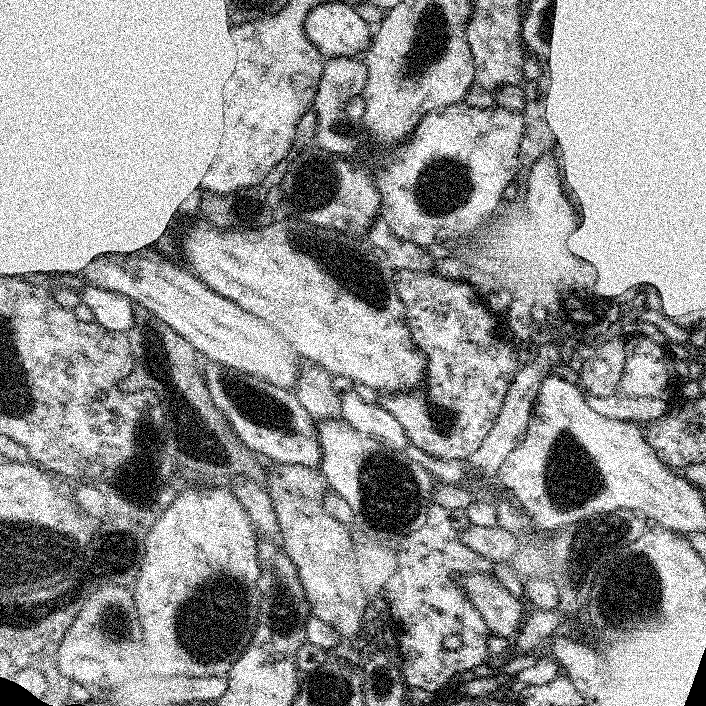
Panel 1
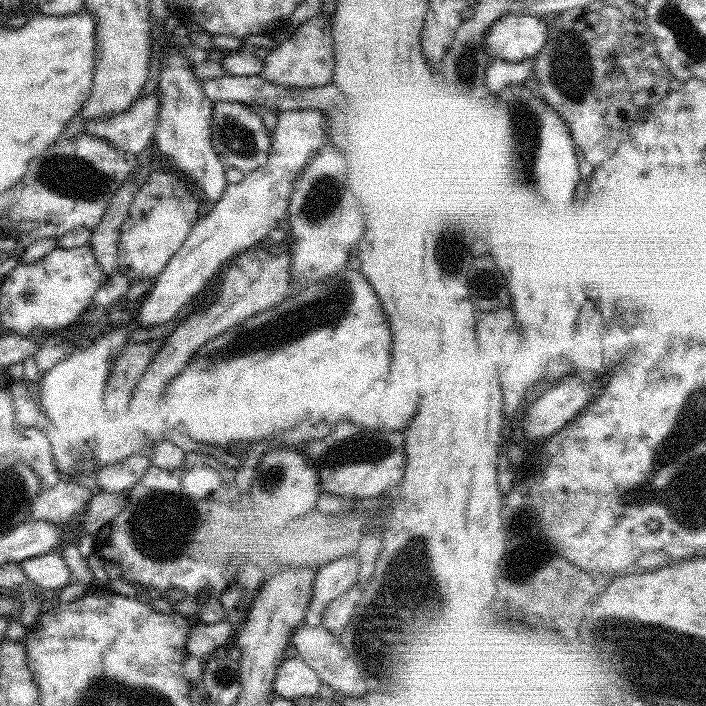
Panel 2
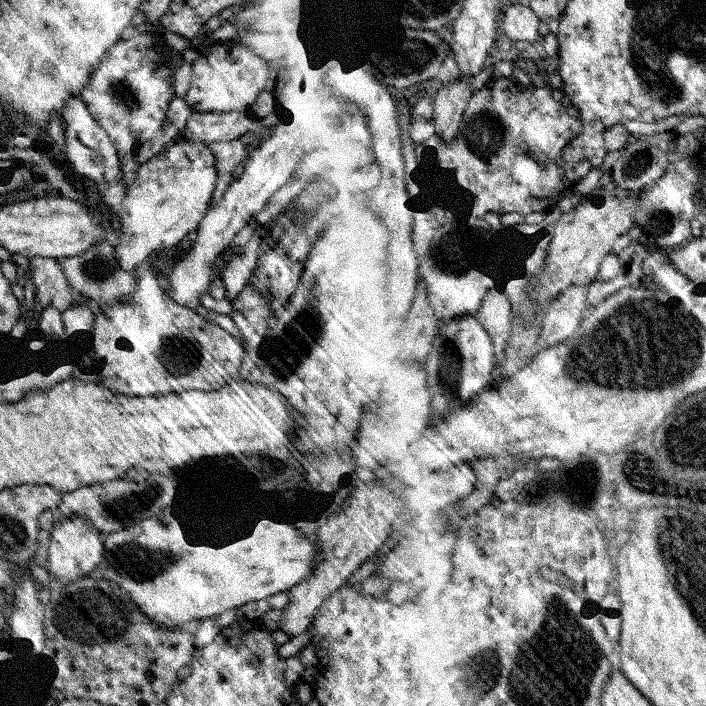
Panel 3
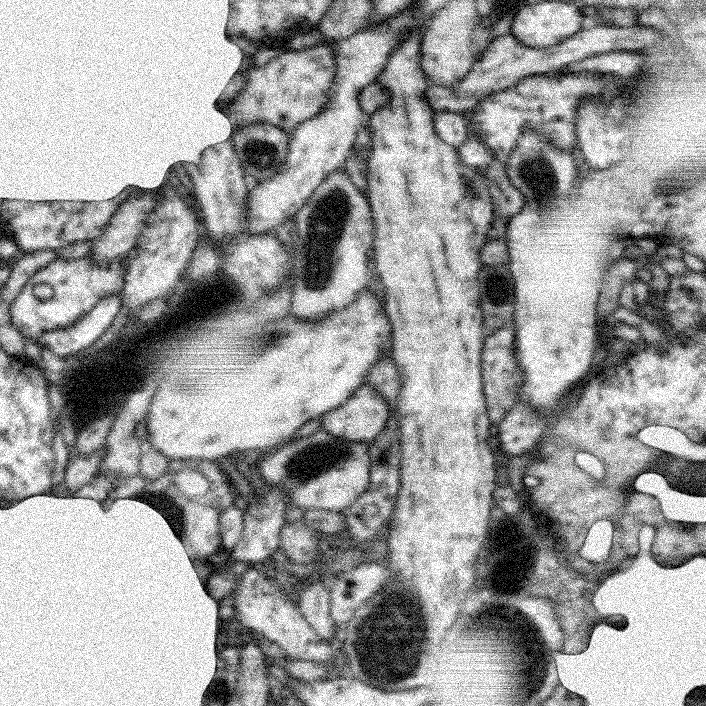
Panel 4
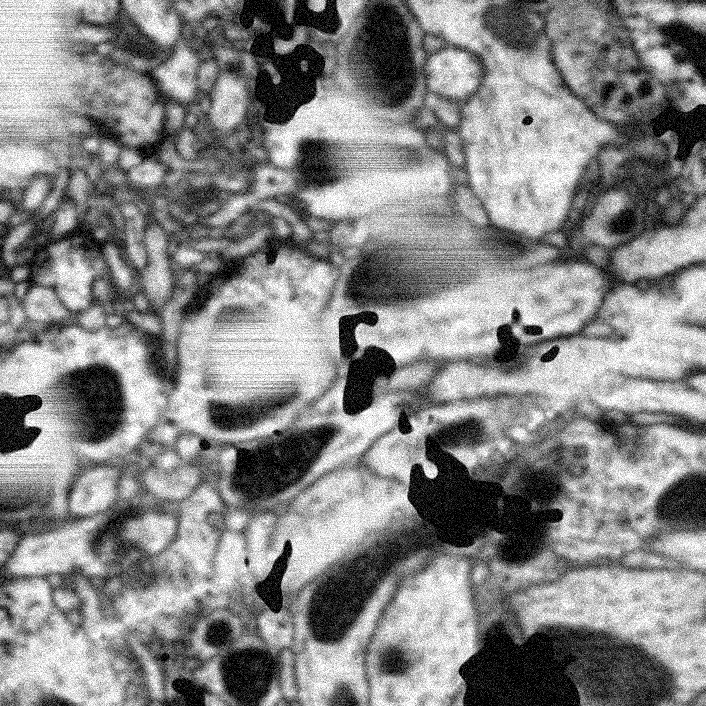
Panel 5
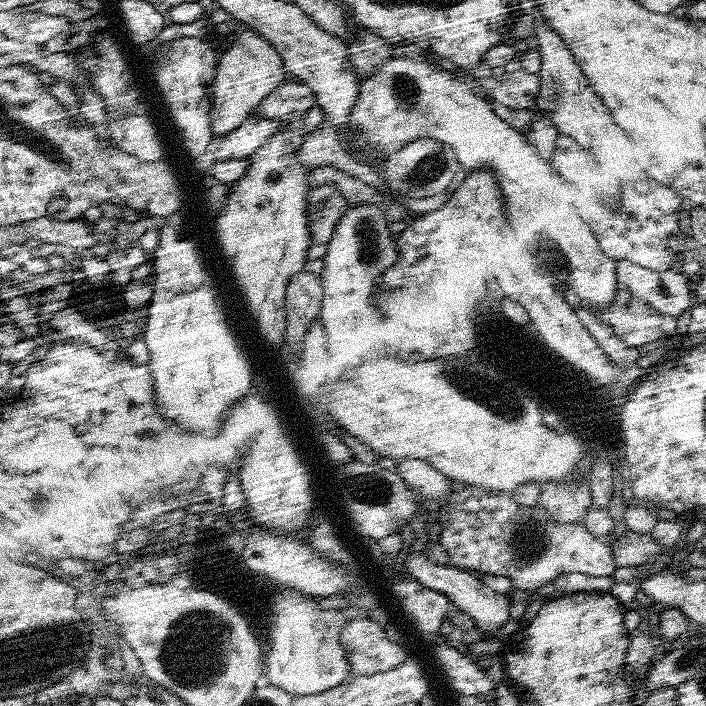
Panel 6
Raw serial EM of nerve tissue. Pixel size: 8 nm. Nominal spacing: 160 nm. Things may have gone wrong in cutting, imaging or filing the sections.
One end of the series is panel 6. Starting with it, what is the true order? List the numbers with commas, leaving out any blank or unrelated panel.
6, 4, 2, 3, 1, 5

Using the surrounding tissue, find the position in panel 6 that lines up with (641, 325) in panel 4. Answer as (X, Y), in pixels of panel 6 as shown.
(98, 308)

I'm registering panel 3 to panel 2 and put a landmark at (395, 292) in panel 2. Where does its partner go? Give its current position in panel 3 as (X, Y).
(297, 408)

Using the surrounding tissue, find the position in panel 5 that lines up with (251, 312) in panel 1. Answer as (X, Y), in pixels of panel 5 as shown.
(452, 357)

